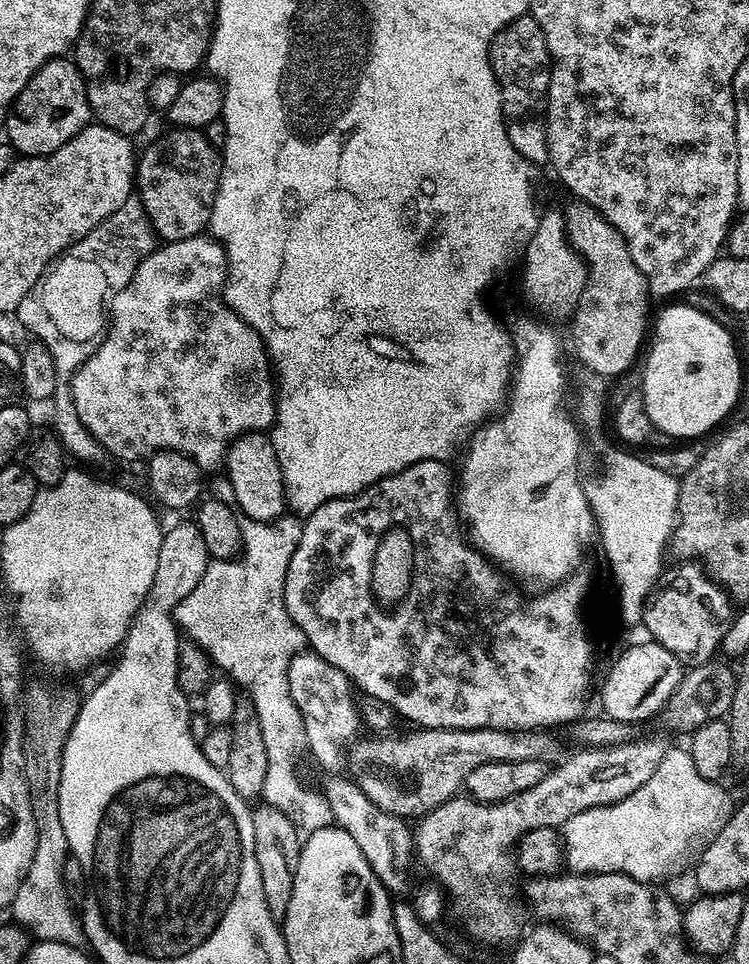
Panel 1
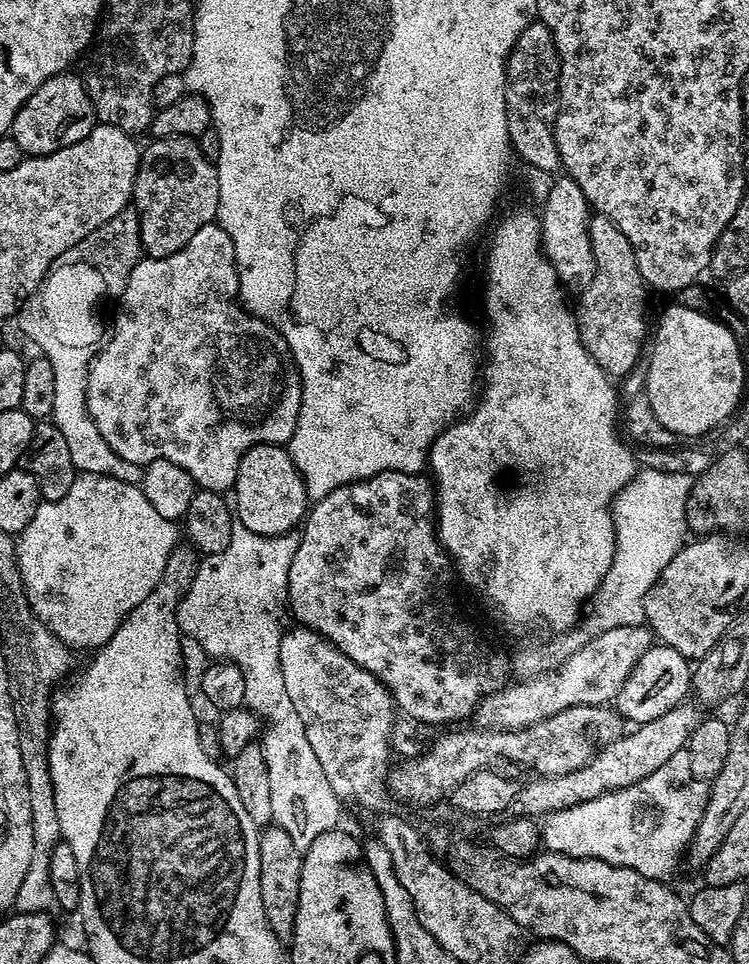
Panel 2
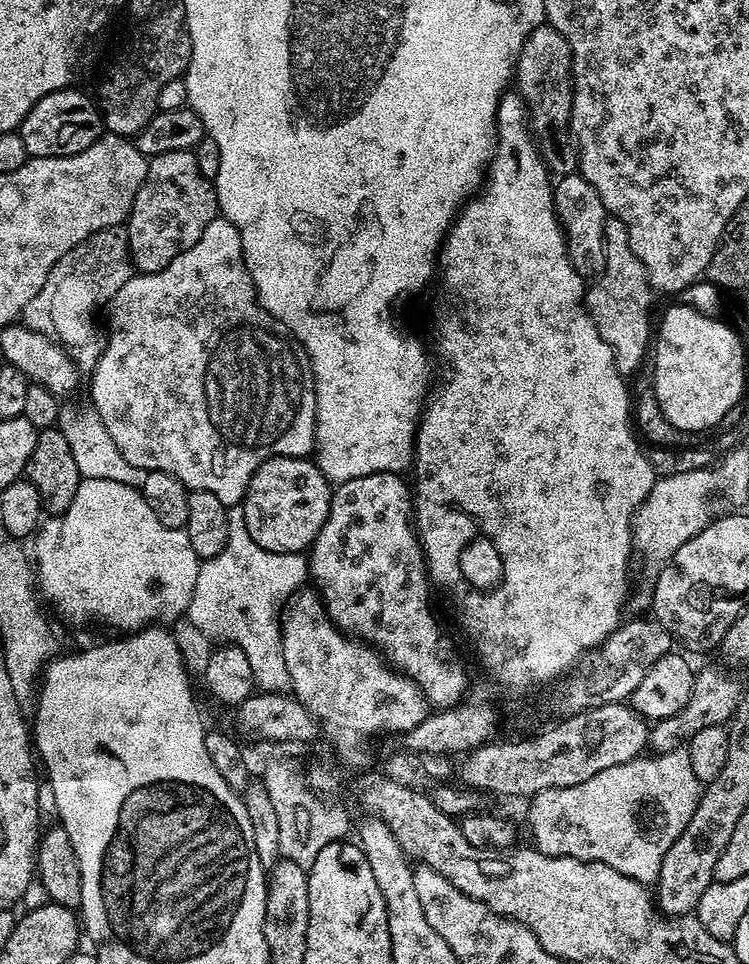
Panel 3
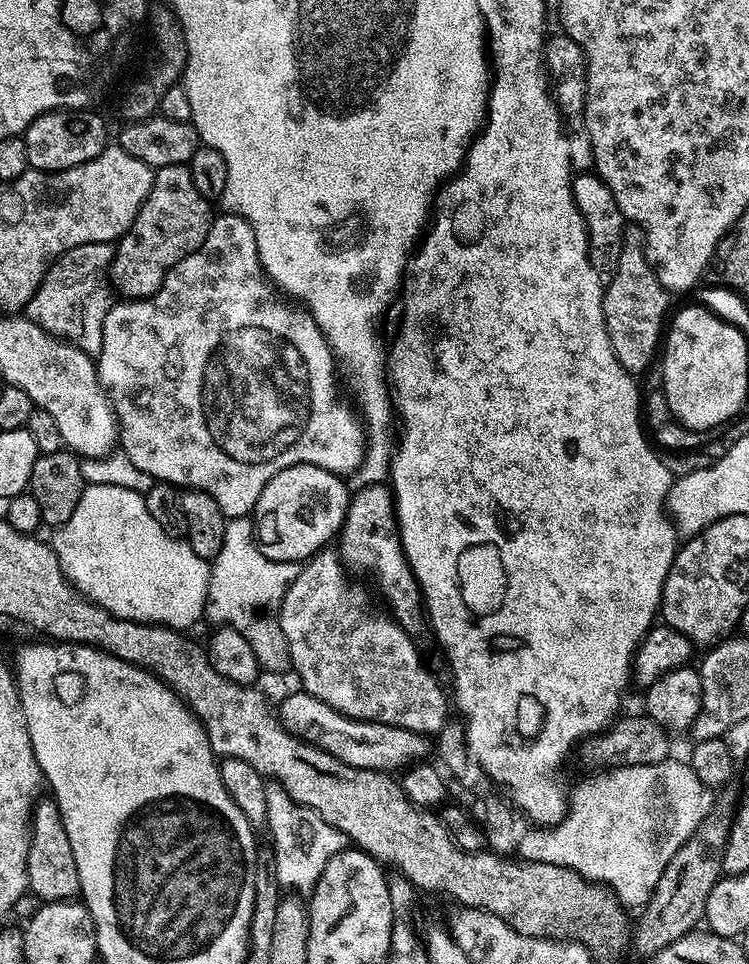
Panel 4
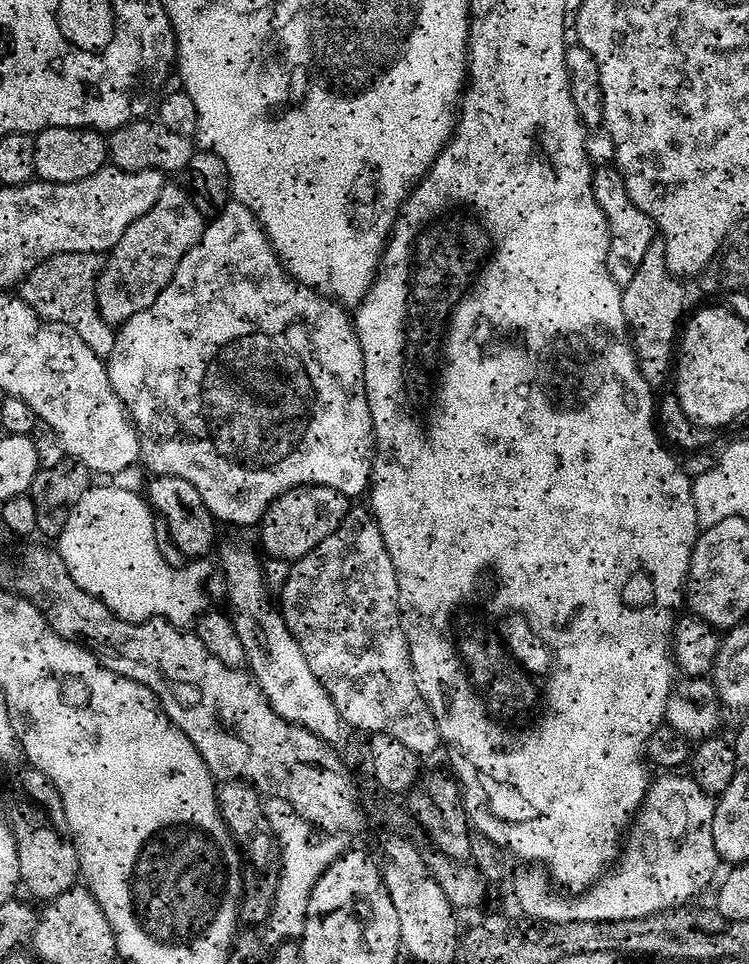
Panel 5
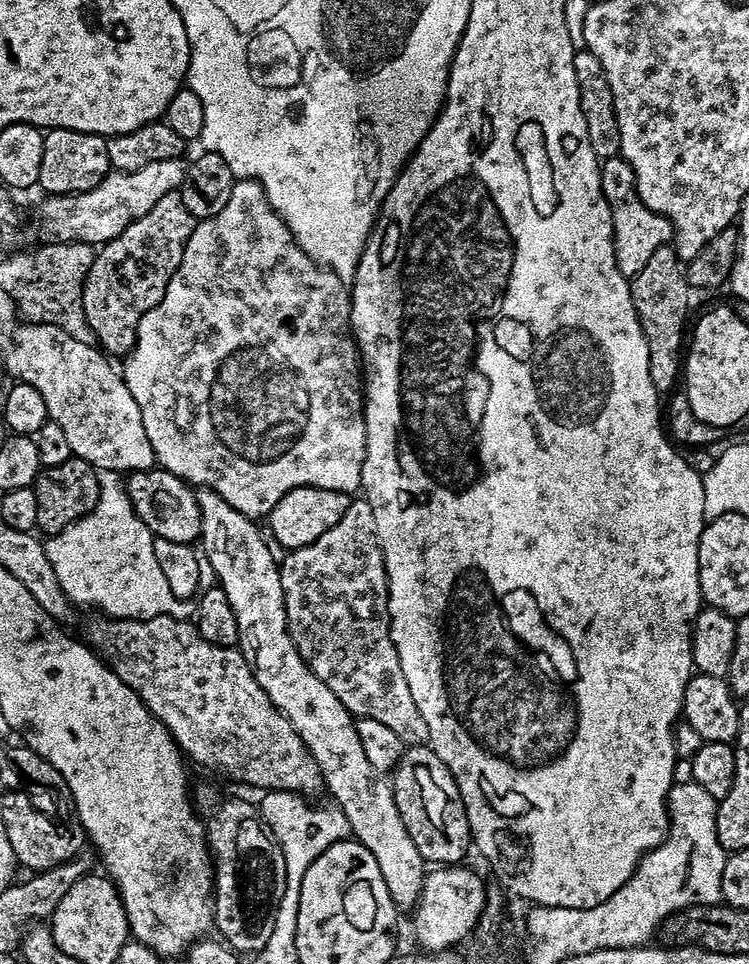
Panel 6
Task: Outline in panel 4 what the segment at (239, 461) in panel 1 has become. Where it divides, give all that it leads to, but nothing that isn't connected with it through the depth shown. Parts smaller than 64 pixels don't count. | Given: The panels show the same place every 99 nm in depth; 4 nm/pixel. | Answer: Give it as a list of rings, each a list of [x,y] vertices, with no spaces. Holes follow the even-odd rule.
[[[294,465],[275,474],[266,482],[254,509],[254,536],[262,554],[289,562],[304,562],[315,556],[343,528],[349,499],[349,485],[339,475],[316,465]]]

